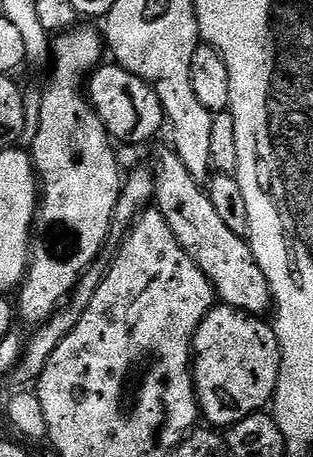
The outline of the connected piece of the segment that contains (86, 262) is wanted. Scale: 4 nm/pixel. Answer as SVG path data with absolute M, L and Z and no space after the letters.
M76 28L65 31L63 34L57 35L54 40L54 69L56 68L56 77L52 80L52 85L48 88L48 93L38 101L40 110L40 121L38 122L37 136L30 141L30 155L32 163L36 169L38 177L38 207L36 210L36 219L34 221L34 235L30 241L30 251L28 253L28 271L19 285L18 293L20 292L20 308L18 304L18 316L25 320L26 323L32 324L31 326L39 326L61 307L71 297L76 284L79 282L81 276L84 275L85 270L93 264L94 261L101 255L100 252L104 248L104 243L108 240L108 231L111 233L114 228L114 217L116 215L116 207L118 206L118 198L120 197L120 189L122 187L122 172L120 176L120 164L116 161L116 152L112 149L113 141L108 135L108 130L100 120L99 114L96 109L92 107L89 97L80 93L80 75L91 73L93 70L101 67L102 61L100 60L106 56L106 44L100 36L92 28Z

